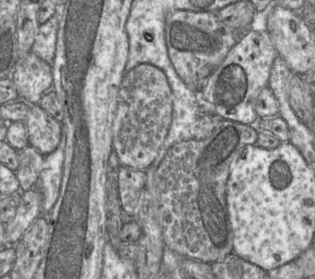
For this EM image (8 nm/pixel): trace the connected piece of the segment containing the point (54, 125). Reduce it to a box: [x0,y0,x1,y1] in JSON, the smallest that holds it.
[24,104,61,156]

